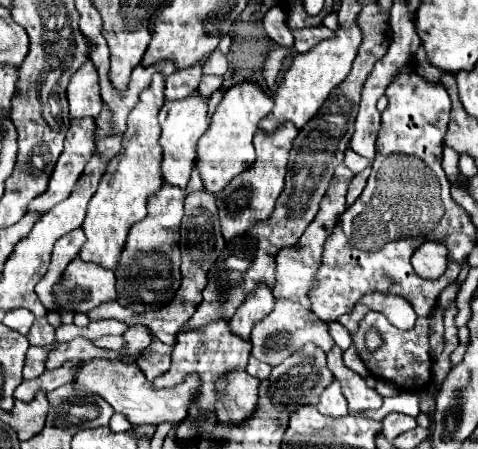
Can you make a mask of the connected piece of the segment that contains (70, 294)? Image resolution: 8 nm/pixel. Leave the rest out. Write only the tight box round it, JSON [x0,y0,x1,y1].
[54,257,116,313]

